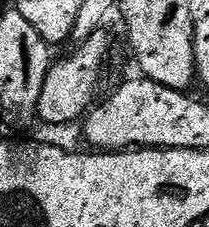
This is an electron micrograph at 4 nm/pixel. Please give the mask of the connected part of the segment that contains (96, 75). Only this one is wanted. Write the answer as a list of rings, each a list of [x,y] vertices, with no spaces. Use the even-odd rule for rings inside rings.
[[[109,29],[92,32],[88,40],[77,43],[67,58],[51,61],[48,76],[44,76],[44,88],[40,91],[37,121],[50,126],[66,126],[69,122],[85,119],[88,111],[95,105],[94,93],[102,78],[102,69],[110,58]]]

